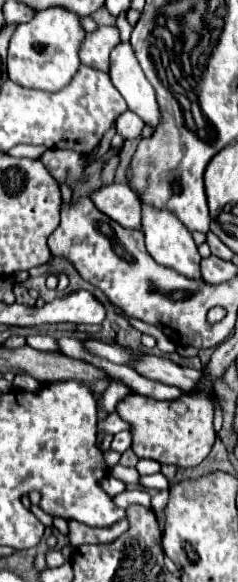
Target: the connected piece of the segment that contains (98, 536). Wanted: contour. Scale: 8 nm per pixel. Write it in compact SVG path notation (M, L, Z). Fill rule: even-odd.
M69 520L69 542L71 546L81 546L81 544L101 544L101 542L113 542L113 538L121 536L129 528L127 521L119 521L111 528L89 528L83 522Z

